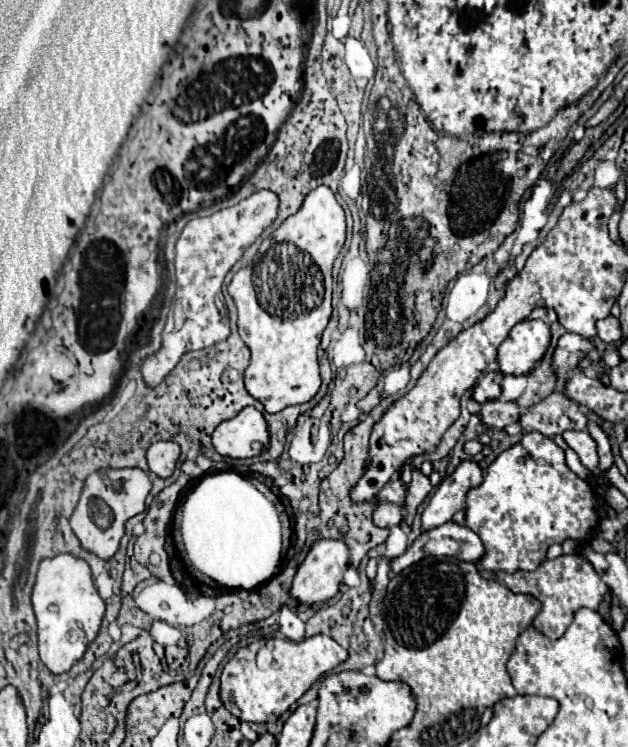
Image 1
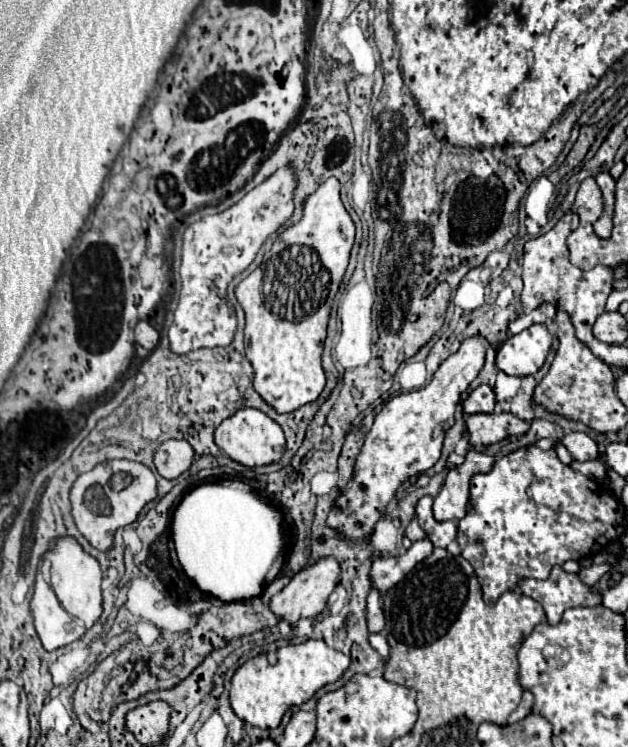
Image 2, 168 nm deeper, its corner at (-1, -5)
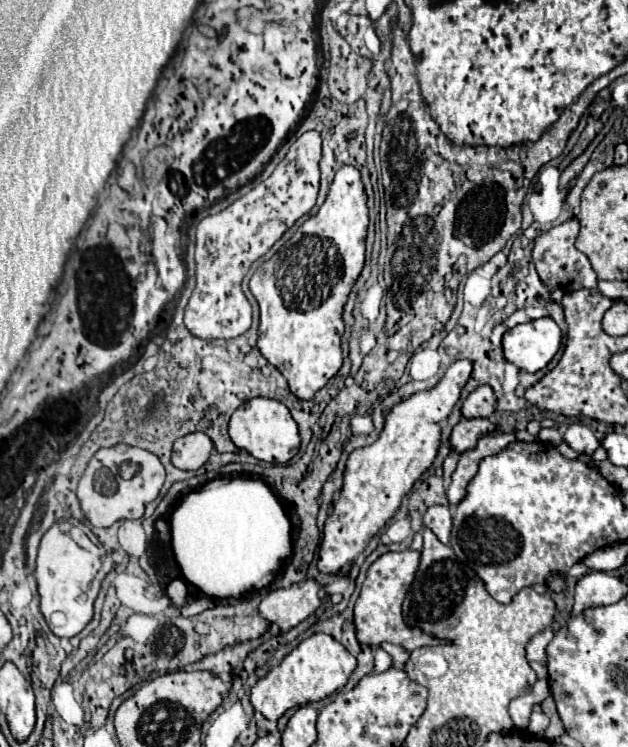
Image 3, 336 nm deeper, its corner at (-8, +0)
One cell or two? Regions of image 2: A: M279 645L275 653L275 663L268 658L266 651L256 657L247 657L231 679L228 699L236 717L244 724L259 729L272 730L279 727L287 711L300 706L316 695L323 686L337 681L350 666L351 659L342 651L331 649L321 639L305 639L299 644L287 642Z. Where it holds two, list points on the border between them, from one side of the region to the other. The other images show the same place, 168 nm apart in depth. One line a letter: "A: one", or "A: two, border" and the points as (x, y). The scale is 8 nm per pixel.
A: one

